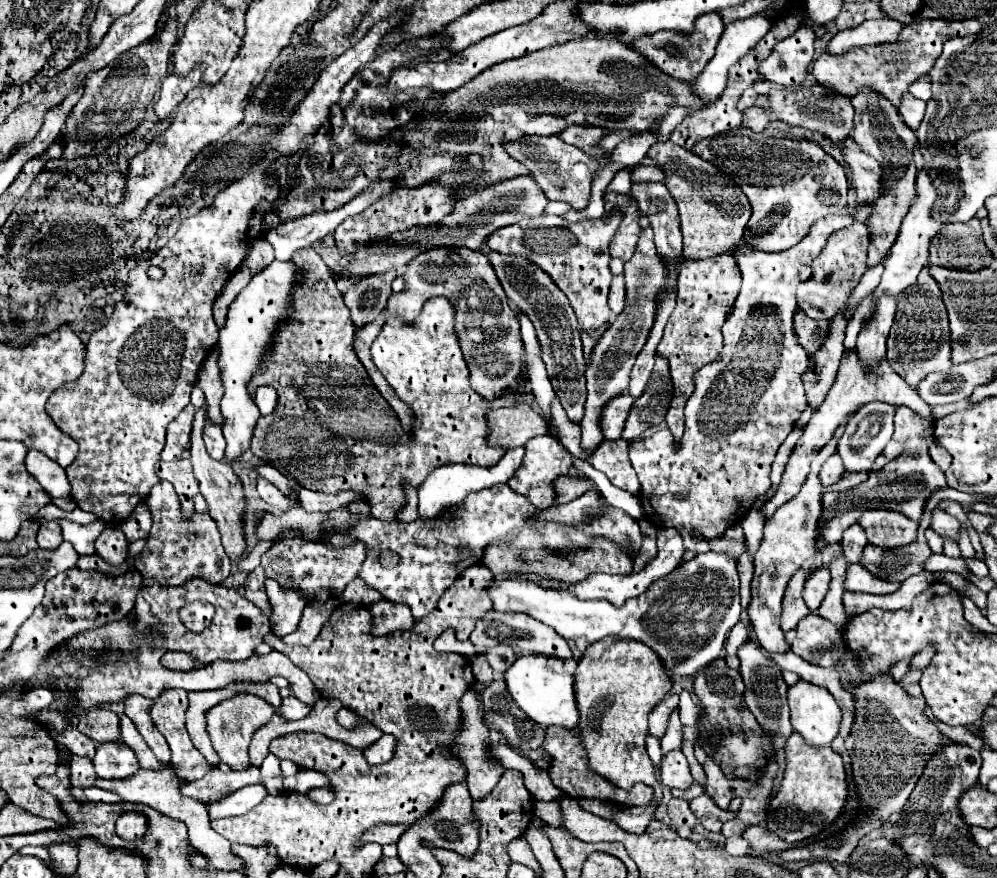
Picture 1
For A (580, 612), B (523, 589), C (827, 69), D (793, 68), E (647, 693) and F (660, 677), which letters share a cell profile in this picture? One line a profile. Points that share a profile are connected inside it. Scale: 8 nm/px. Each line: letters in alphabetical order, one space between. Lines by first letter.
A B
C
D
E F

